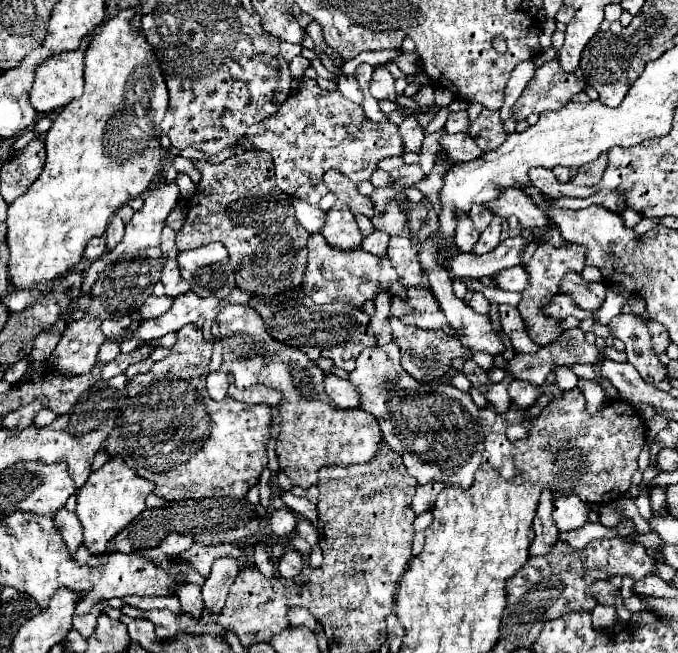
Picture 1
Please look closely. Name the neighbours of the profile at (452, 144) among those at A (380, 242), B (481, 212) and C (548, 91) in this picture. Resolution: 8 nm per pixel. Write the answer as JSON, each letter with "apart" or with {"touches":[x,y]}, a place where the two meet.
{"A":"apart","B":"apart","C":"apart"}

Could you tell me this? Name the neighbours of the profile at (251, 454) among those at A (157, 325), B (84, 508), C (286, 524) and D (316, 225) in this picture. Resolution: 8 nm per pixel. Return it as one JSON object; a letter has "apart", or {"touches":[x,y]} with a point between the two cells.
{"A":{"touches":[186,325]},"B":{"touches":[134,471]},"C":"apart","D":"apart"}

